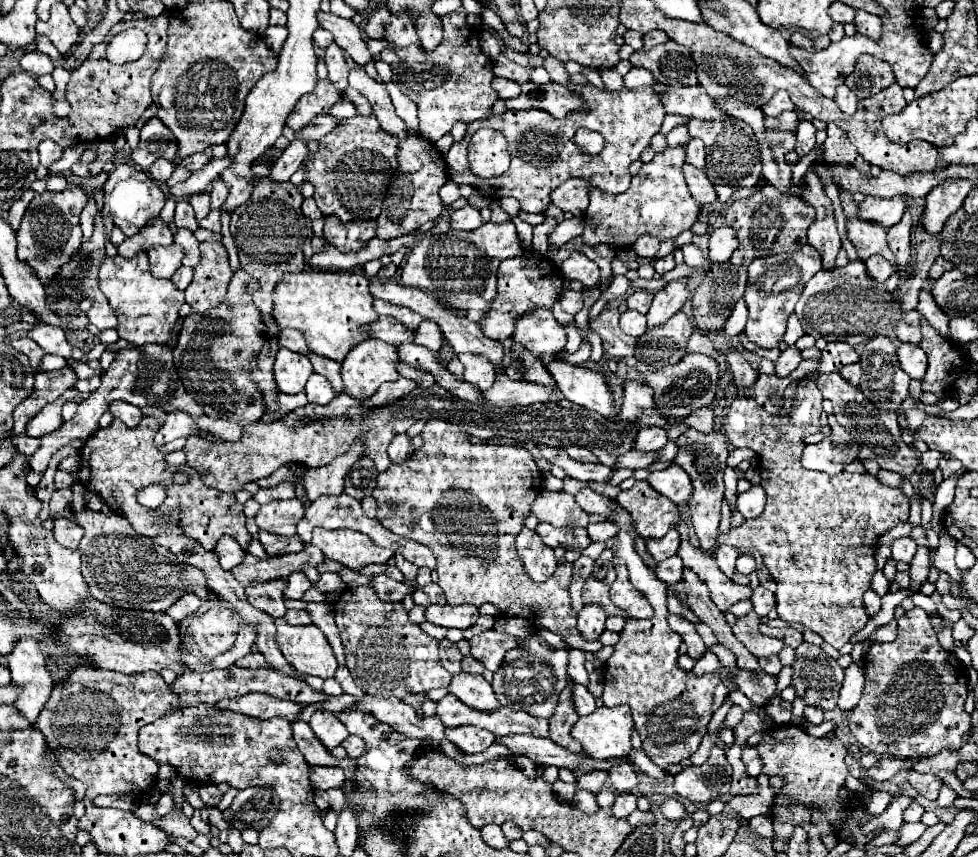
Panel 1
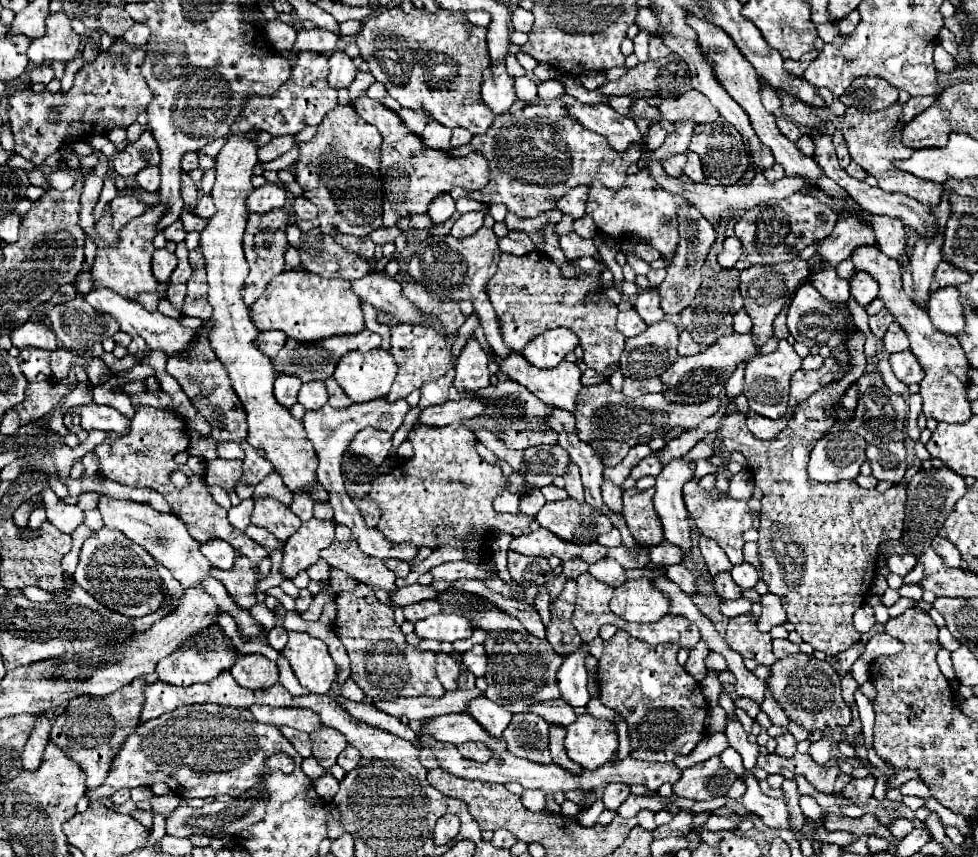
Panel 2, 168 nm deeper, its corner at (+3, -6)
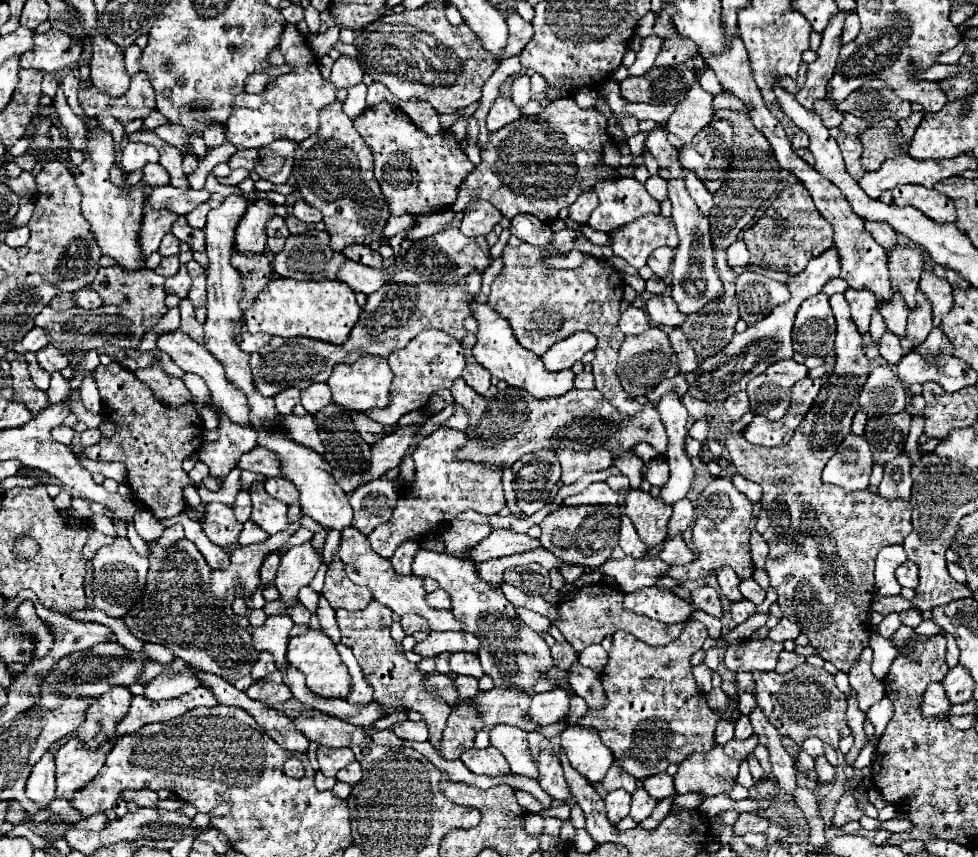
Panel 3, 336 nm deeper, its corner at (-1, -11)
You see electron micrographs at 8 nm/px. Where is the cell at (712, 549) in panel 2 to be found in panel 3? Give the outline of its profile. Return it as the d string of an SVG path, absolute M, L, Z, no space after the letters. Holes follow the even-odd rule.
M720 566L716 570L716 578L720 582L720 588L722 588L722 594L728 598L728 600L742 600L742 594L738 590L738 584L740 584L740 578L736 576L736 572L730 568L730 566Z

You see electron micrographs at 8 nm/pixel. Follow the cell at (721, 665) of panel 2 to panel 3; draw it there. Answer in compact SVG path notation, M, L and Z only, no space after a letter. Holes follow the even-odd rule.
M738 688L738 708L740 708L740 712L752 712L752 708L754 708L754 704L756 704L756 700L754 700L754 694L748 694L748 692L742 692L740 688Z

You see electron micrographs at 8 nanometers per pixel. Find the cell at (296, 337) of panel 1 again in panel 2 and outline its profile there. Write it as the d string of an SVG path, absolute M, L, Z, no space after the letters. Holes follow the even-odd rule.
M264 331L264 333L258 333L256 347L260 347L264 355L278 355L280 347L284 347L284 339L286 335L282 331Z

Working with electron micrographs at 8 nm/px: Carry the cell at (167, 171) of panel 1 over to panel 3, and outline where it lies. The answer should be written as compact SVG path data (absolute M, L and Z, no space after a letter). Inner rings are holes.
M146 164L142 168L142 182L146 184L146 190L154 190L168 184L168 172L160 164Z

